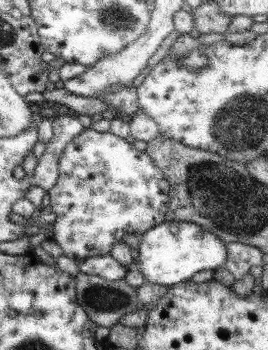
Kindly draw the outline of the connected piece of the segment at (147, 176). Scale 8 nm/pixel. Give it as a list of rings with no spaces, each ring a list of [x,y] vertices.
[[[86,128],[81,131],[71,142],[66,143],[64,150],[61,151],[61,155],[57,161],[58,177],[56,183],[45,191],[49,197],[49,205],[52,213],[56,215],[56,220],[53,223],[53,229],[51,231],[51,239],[62,250],[62,256],[72,258],[72,260],[88,259],[92,257],[102,257],[102,255],[109,254],[110,249],[114,243],[122,242],[122,235],[134,234],[136,237],[142,235],[142,233],[152,229],[160,223],[165,222],[165,213],[168,206],[168,193],[169,183],[165,180],[165,176],[161,171],[158,171],[156,164],[153,160],[146,155],[144,151],[136,151],[130,143],[126,143],[121,136],[116,137],[108,130],[106,132],[98,132],[92,128]]]

